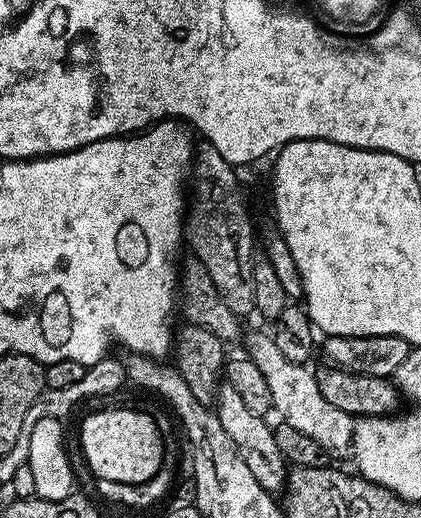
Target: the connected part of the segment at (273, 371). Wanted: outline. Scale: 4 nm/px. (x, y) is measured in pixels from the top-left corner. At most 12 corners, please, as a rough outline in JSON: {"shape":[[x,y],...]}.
{"shape":[[253,332],[247,355],[267,378],[273,412],[322,453],[350,455],[353,421],[316,375]]}

